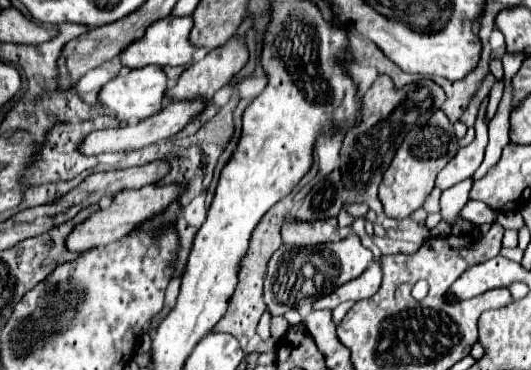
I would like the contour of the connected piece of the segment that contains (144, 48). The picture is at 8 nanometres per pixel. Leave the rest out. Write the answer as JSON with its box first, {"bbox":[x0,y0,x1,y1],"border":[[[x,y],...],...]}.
{"bbox":[119,17,197,67],"border":[[[163,17],[155,21],[143,35],[143,39],[131,43],[119,57],[121,63],[127,67],[145,67],[145,65],[159,65],[159,67],[175,67],[185,65],[197,51],[197,47],[189,41],[189,33],[193,29],[193,17]]]}

